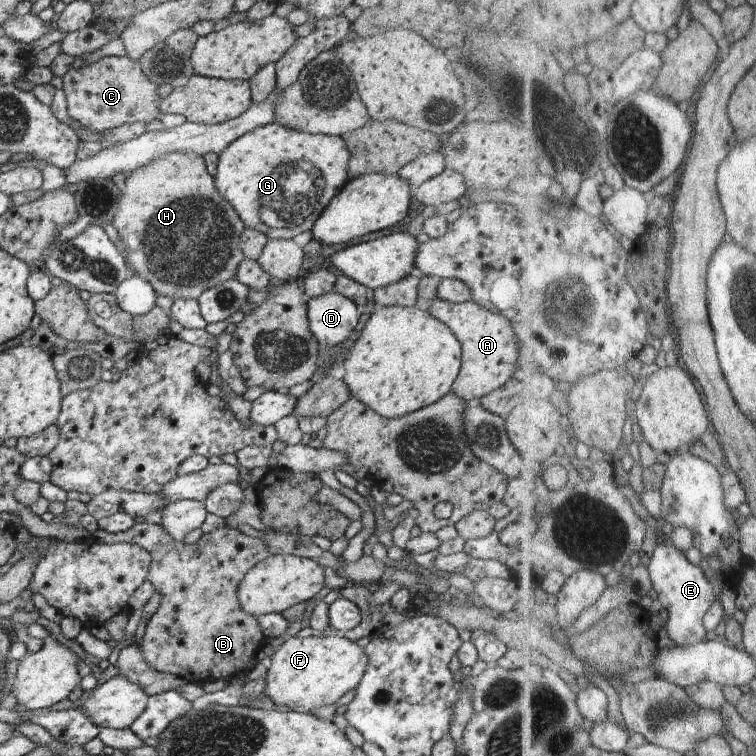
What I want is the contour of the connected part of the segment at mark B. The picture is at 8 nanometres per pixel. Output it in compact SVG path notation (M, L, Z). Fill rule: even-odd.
M140 519L125 532L106 533L98 529L94 532L98 543L113 544L114 542L133 543L144 548L151 555L147 580L155 591L162 596L160 607L146 624L144 642L140 646L145 662L159 673L173 674L188 683L205 684L221 680L230 682L244 675L252 656L266 644L266 637L259 628L257 618L244 612L237 600L237 589L244 576L258 562L269 556L261 535L245 528L218 528L210 533L204 533L197 543L187 545L176 542L160 524L150 524Z

